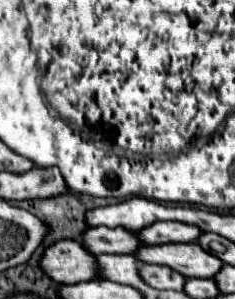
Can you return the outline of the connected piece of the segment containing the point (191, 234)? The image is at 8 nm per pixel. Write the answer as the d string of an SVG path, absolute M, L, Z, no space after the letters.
M155 222L139 230L143 244L167 244L167 242L197 242L203 230L197 226L187 226L183 222Z

